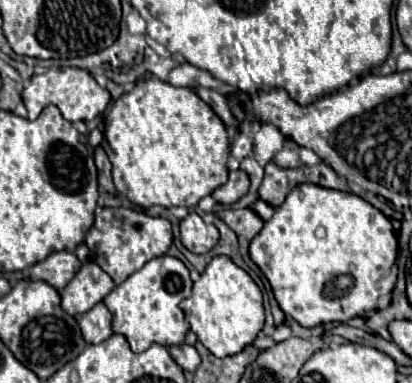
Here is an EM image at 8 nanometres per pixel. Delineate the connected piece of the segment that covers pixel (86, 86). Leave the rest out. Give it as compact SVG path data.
M50 67L42 75L34 75L30 83L22 91L22 101L28 109L28 119L36 119L40 111L48 105L56 105L62 113L64 119L68 121L90 121L96 115L100 115L108 103L110 103L110 93L96 83L96 79L86 71L86 69L76 69L76 67Z

